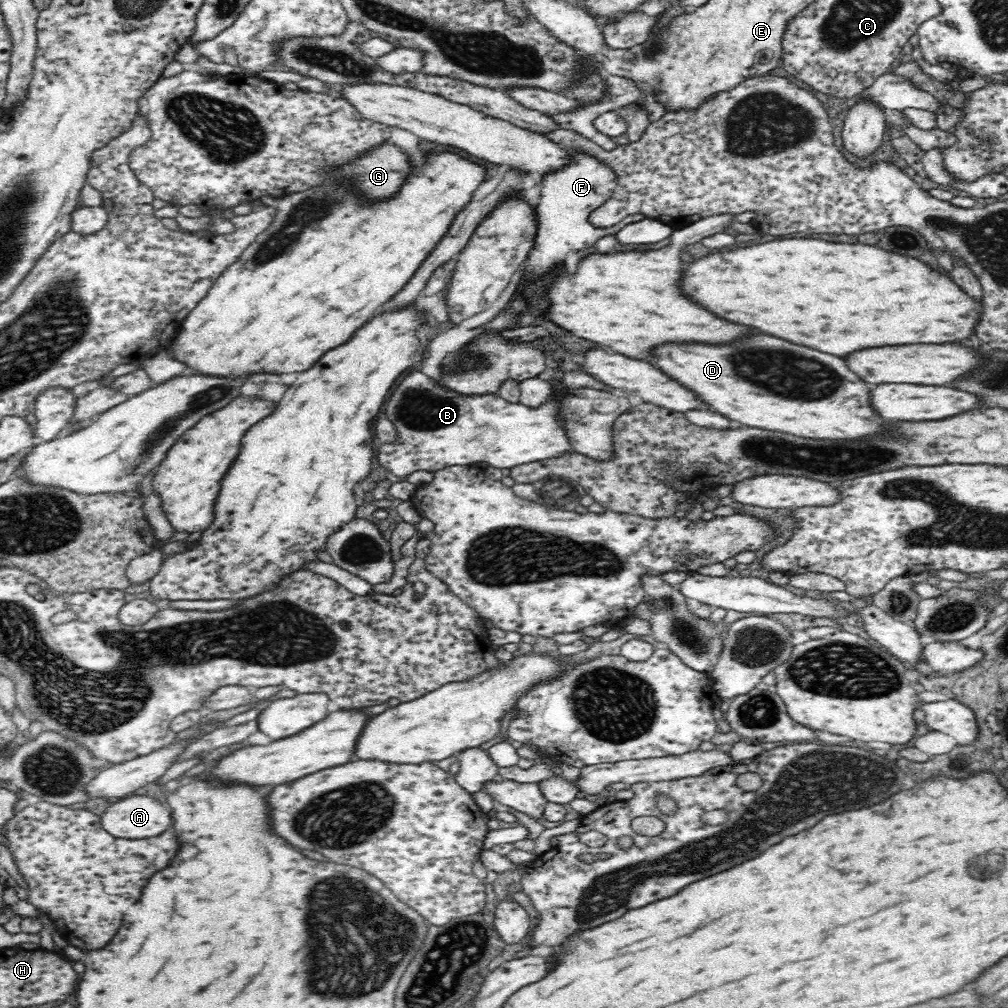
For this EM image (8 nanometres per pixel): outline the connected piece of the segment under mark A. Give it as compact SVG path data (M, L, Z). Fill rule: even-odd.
M135 795L128 798L123 797L110 804L100 816L100 824L113 837L140 840L158 836L170 829L172 819L170 807L160 803L159 798Z

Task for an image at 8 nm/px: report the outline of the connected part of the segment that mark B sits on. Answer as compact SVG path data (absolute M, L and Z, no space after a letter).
M410 372L404 378L398 378L392 390L394 392L390 392L384 402L384 416L394 425L396 436L392 442L382 442L377 458L386 472L391 472L398 478L406 478L416 470L435 473L447 466L480 466L480 462L494 468L511 469L528 462L554 458L566 450L571 450L566 432L556 417L553 397L538 408L530 408L520 402L508 402L496 394L460 394L444 388L441 381L432 380L422 372Z

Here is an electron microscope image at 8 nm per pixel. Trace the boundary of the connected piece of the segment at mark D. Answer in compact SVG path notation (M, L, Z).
M754 334L716 346L668 342L654 348L648 362L694 392L703 406L744 426L820 440L856 440L884 430L884 420L870 408L868 383L850 372L842 358L774 336Z

